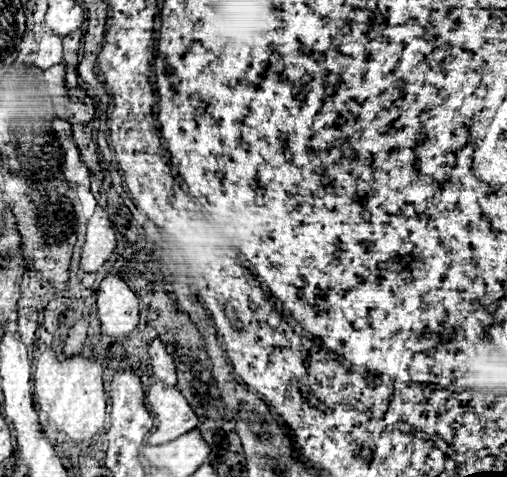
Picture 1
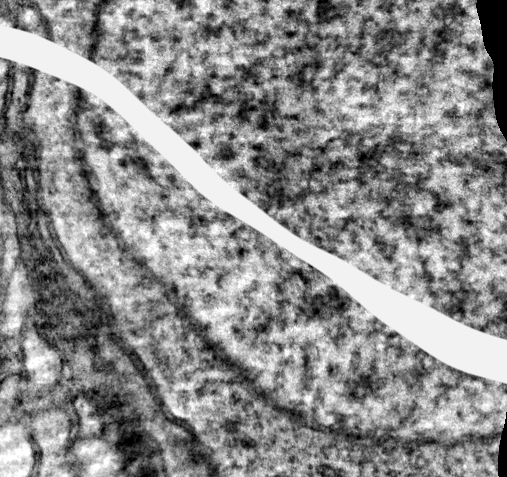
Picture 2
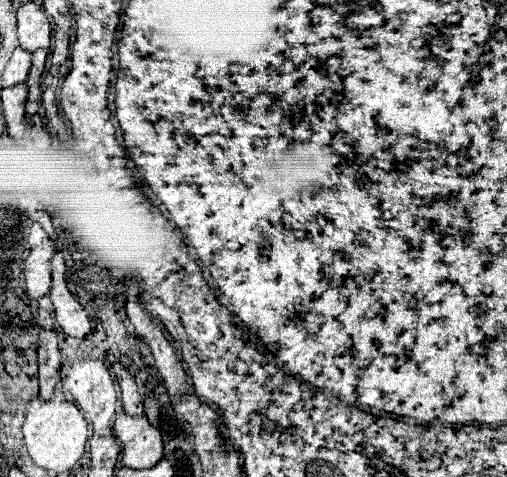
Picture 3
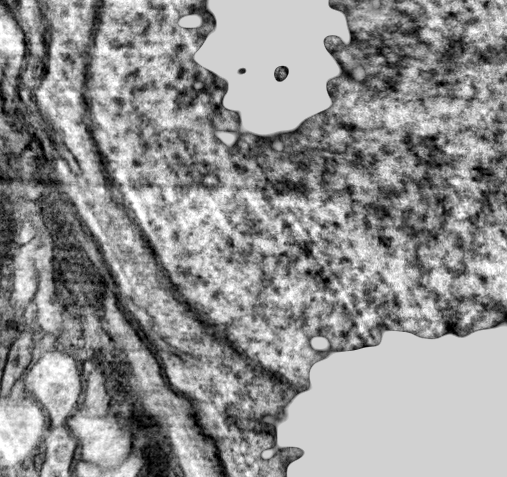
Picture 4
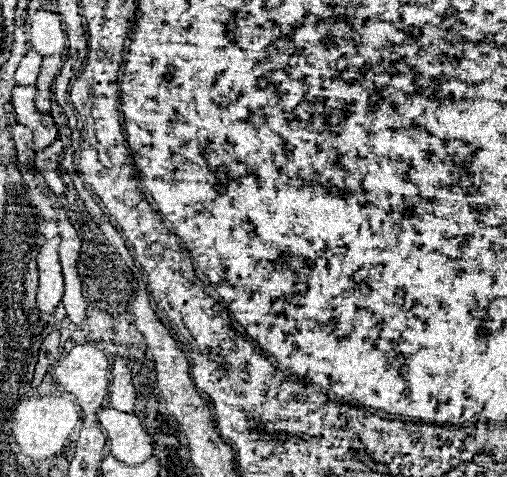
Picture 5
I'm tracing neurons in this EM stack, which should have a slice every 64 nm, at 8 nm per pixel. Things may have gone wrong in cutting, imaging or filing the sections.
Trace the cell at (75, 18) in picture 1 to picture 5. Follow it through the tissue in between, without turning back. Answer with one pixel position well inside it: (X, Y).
(49, 36)

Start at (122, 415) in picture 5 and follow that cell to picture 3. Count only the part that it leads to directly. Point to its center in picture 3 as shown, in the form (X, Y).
(141, 443)

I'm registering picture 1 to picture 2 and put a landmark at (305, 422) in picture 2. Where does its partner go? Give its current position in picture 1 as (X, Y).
(379, 382)

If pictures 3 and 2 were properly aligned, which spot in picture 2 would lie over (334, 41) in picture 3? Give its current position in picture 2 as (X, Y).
(309, 52)

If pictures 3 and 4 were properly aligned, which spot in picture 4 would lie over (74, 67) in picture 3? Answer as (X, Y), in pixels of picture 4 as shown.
(51, 67)

